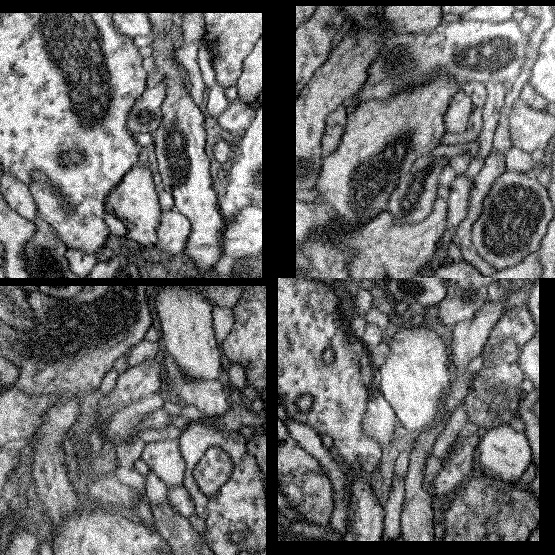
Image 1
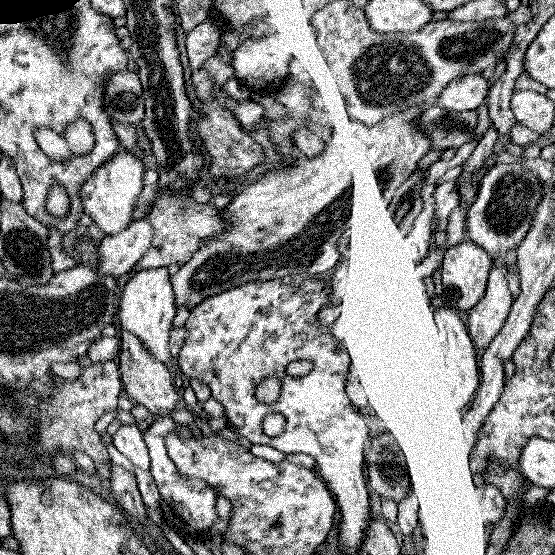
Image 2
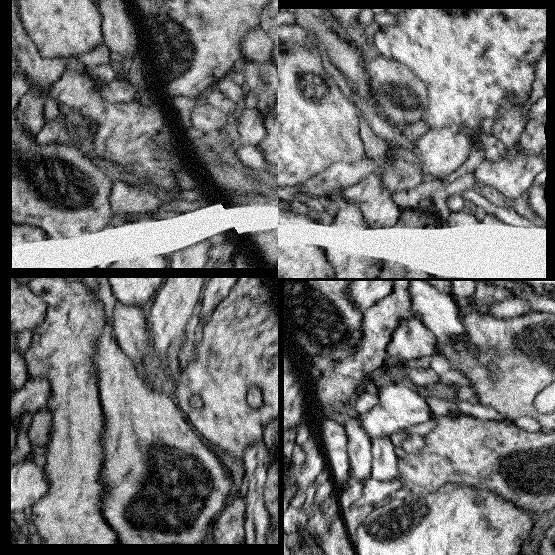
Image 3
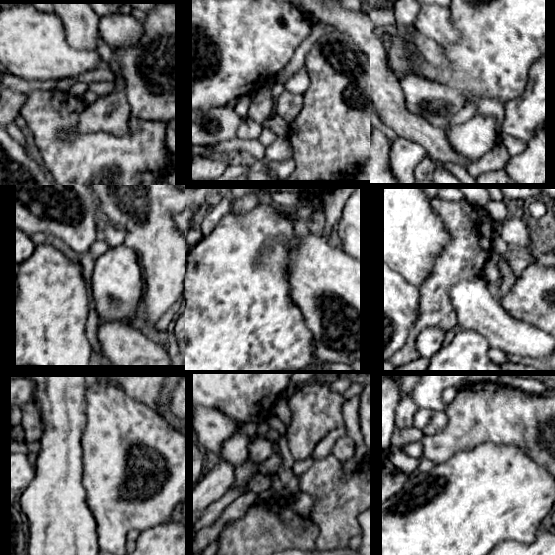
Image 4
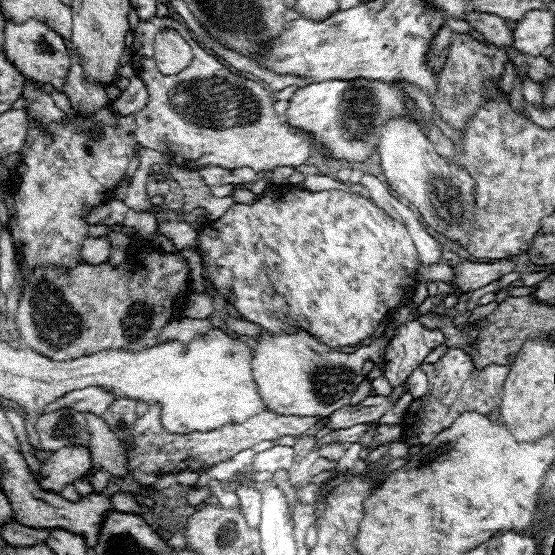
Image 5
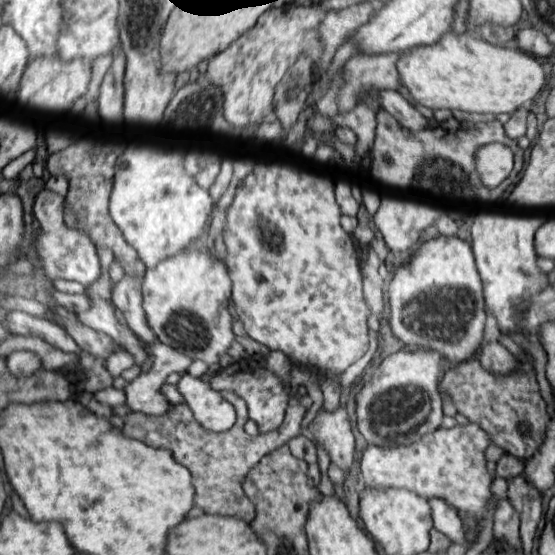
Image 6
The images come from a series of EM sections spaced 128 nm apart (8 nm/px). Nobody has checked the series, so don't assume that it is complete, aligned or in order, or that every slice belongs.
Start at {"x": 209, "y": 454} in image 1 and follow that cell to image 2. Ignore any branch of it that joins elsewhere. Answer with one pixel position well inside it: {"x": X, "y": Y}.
{"x": 281, "y": 512}

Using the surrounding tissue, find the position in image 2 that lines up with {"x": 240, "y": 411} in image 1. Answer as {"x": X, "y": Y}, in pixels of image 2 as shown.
{"x": 200, "y": 419}

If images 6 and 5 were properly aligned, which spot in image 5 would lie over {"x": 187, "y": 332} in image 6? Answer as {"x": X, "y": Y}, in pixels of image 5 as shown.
{"x": 334, "y": 396}

